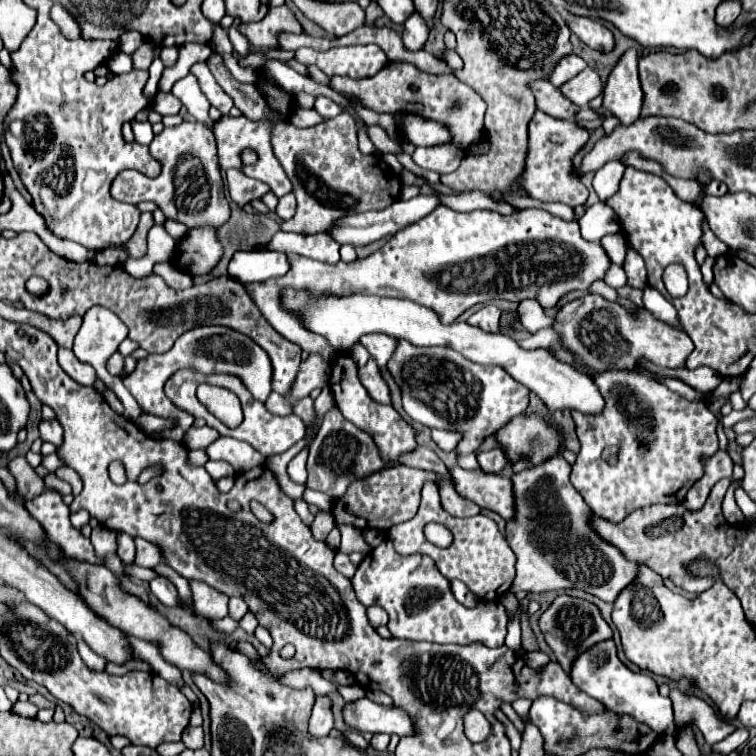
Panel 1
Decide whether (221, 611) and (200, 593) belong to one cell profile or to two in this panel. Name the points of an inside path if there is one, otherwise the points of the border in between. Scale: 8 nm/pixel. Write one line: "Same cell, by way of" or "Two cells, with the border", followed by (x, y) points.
Same cell, by way of (205, 607)

